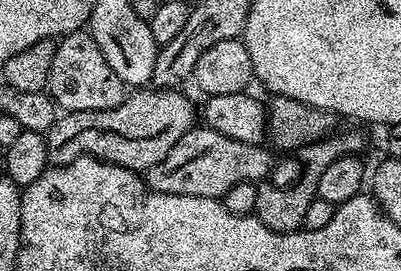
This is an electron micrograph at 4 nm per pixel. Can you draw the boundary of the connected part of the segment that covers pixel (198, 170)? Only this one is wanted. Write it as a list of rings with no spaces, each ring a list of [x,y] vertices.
[[[194,127],[170,147],[170,155],[146,171],[148,187],[166,195],[194,195],[223,199],[230,187],[238,183],[260,183],[272,169],[273,154],[263,144],[238,143],[238,139],[226,139],[218,131],[207,127]]]

